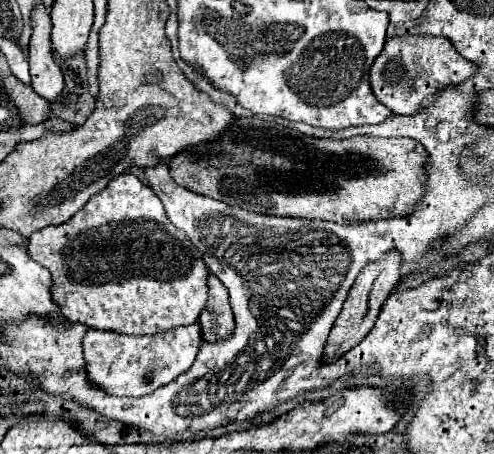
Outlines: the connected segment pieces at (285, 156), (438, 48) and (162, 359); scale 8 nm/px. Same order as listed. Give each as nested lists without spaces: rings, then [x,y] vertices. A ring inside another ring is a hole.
[[[235,117],[233,125],[229,125],[227,133],[221,133],[217,141],[207,141],[205,145],[191,145],[189,149],[183,149],[177,153],[177,157],[171,157],[167,161],[171,177],[177,185],[187,187],[195,193],[215,197],[223,203],[229,205],[239,205],[247,211],[257,211],[257,213],[269,213],[269,215],[281,215],[281,217],[305,217],[305,219],[323,219],[323,221],[335,221],[335,223],[357,223],[357,221],[369,221],[369,219],[385,219],[385,217],[395,217],[395,215],[407,215],[415,201],[423,193],[423,183],[425,183],[425,157],[427,151],[417,145],[413,139],[381,139],[381,137],[349,137],[349,139],[317,139],[303,135],[295,129],[287,129],[283,125],[277,125],[273,121],[261,121],[255,117]]]
[[[393,37],[387,39],[381,55],[371,67],[371,89],[375,97],[393,113],[409,115],[433,101],[435,93],[447,85],[457,85],[475,73],[475,65],[463,59],[445,37]]]
[[[199,323],[143,337],[89,329],[83,339],[83,353],[87,361],[85,369],[89,379],[103,387],[109,395],[141,397],[153,393],[155,389],[167,385],[177,375],[187,371],[195,361],[199,341],[201,341]]]

